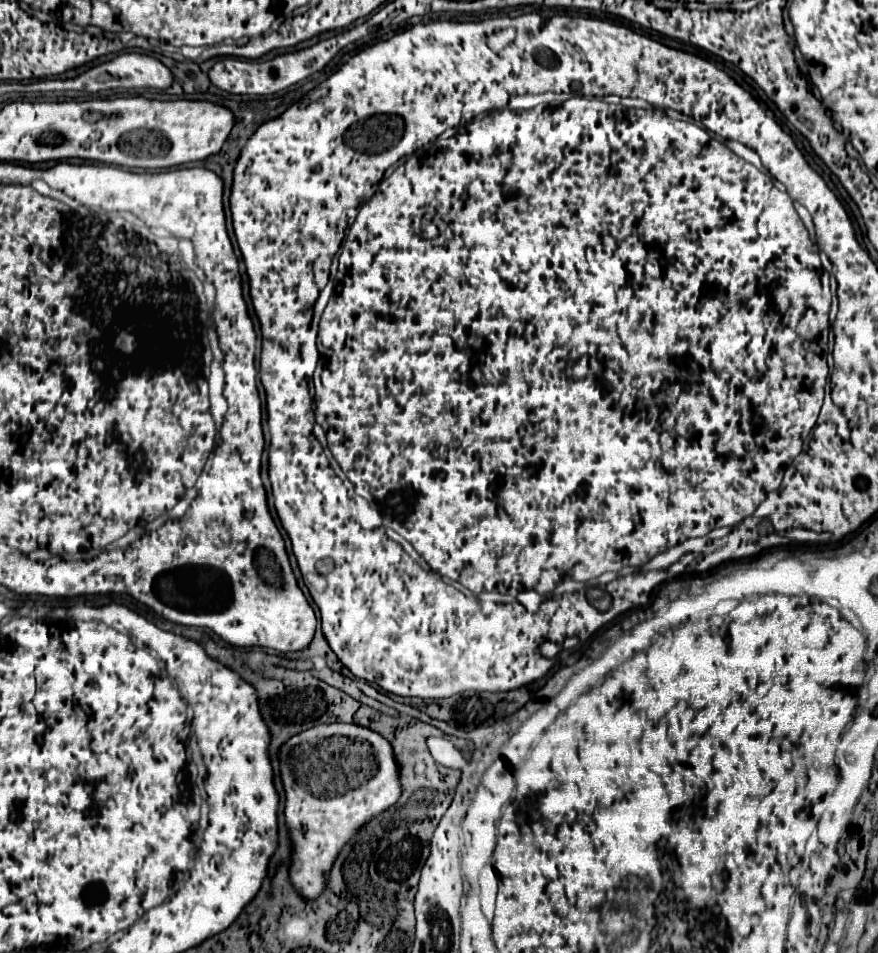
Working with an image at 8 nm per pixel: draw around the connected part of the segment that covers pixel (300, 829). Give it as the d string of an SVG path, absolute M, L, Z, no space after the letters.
M326 724L306 730L290 738L280 750L282 784L286 788L286 824L294 840L294 858L290 878L306 900L314 900L322 892L326 874L332 868L342 846L356 836L358 828L368 824L370 818L390 808L400 798L398 766L394 762L392 746L380 734L356 724Z

